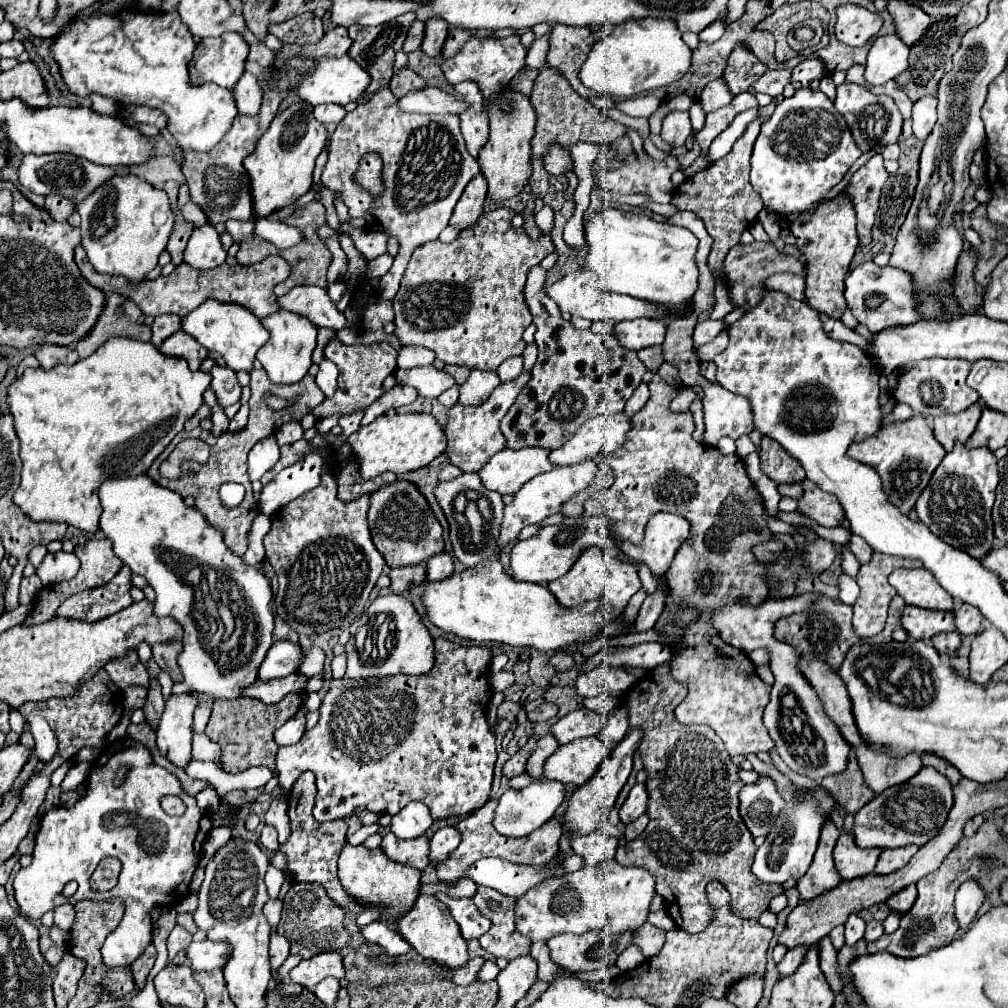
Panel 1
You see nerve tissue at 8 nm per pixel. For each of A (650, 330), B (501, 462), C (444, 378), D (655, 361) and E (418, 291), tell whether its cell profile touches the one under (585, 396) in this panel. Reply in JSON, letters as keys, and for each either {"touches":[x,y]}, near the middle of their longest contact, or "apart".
{"A":{"touches":[622,346]},"B":{"touches":[528,446]},"C":"apart","D":{"touches":[641,361]},"E":{"touches":[523,291]}}

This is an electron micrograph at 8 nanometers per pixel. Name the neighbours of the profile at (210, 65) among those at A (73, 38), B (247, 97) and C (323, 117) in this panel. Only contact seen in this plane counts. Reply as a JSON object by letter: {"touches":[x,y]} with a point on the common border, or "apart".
{"A":{"touches":[204,83]},"B":{"touches":[238,79]},"C":"apart"}

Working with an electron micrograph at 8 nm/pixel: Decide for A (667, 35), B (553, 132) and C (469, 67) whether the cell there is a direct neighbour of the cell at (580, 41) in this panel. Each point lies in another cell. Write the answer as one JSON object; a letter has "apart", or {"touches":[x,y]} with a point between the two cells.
{"A":{"touches":[582,65]},"B":{"touches":[567,81]},"C":"apart"}

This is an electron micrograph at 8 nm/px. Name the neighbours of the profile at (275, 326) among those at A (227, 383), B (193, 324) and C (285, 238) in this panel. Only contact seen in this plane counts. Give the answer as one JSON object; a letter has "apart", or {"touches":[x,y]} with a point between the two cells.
{"A":"apart","B":{"touches":[267,338]},"C":"apart"}

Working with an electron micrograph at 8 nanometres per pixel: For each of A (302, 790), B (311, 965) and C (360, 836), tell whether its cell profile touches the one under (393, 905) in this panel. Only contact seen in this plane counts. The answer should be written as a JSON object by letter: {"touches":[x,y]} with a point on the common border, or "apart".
{"A":{"touches":[340,881]},"B":"apart","C":{"touches":[352,845]}}

